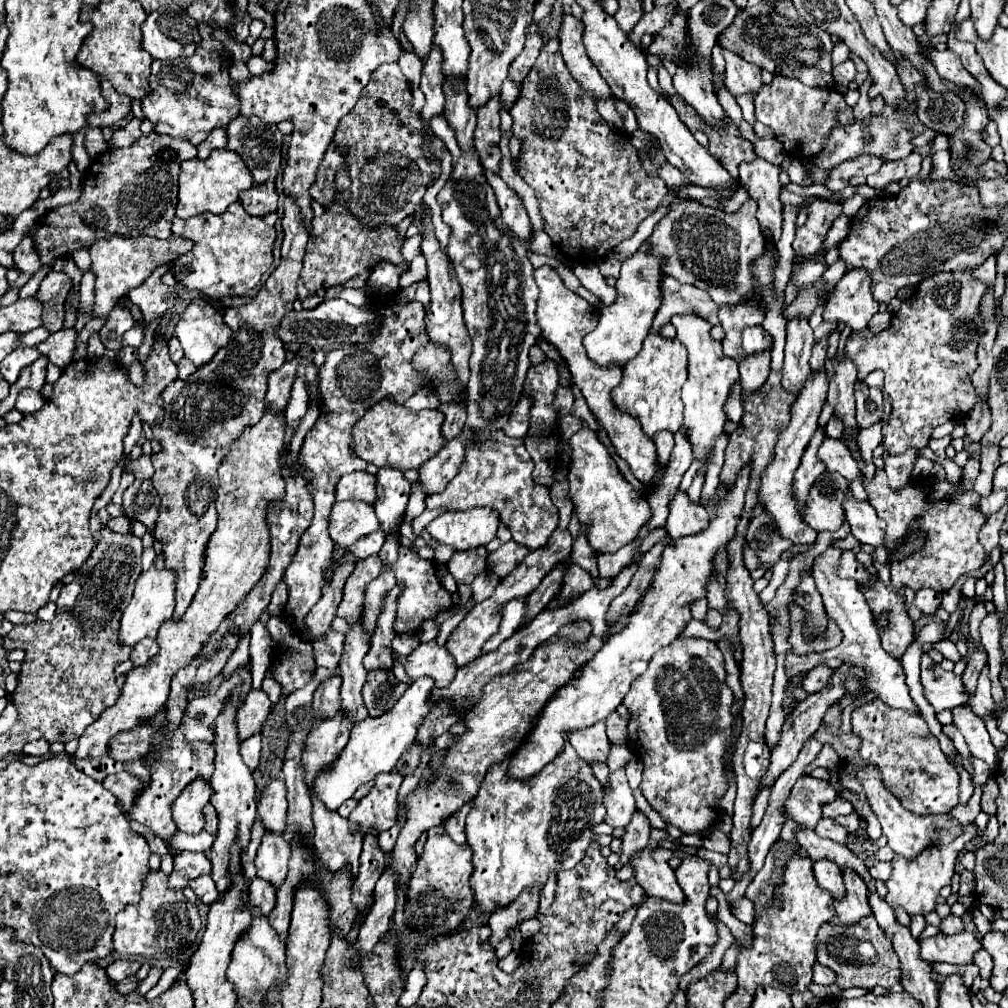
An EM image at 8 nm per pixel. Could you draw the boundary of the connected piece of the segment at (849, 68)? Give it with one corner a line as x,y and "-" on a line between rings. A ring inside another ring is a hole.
846,59
844,63
836,65
836,67
832,69
832,75
834,75
834,81
836,81
838,85
848,87
848,83
850,83
850,81
854,79
854,75
856,75
856,65
854,65
854,61
852,61
852,59

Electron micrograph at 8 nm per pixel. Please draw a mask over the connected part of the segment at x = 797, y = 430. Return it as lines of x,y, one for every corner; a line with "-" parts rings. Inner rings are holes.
822,369
820,373
814,373
806,381
800,397
792,405
792,419
790,419
790,425
780,433
780,439
776,443
776,457
762,473
760,501
766,505
766,511
772,515
772,523
778,527
778,531
794,543
814,543
816,541
816,531
812,531
812,527
808,527
796,511
796,503
792,499
790,487
792,487
794,471
800,465
800,457
802,457
808,441
812,439
814,431
818,429
818,415
820,415
822,405
826,403
826,391
828,391
828,381
826,381
826,371

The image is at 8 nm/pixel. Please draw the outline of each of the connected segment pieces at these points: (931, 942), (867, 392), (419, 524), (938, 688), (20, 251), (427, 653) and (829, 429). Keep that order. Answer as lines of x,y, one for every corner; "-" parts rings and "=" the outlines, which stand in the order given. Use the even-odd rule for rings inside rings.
962,931
956,935
938,933
930,939
920,941
920,957
928,963
944,961
952,965
966,965
972,963
974,953
980,949
982,949
980,939
970,931
=
856,381
856,421
860,427
870,427
882,421
882,391
868,387
864,381
=
434,509
433,511
425,510
420,516
413,519
411,526
413,532
417,537
421,537
422,531
426,528
426,526
438,515
444,513
444,509
=
926,651
922,655
920,679
922,679
922,687
924,687
924,697
928,697
930,705
936,709
936,713
944,711
944,709
954,709
968,699
960,677
944,671
940,667
940,663
930,659
930,655
=
30,228
20,244
13,251
14,262
17,265
19,271
21,272
19,278
10,283
10,287
22,287
28,280
40,269
40,257
34,249
34,244
31,238
32,233
35,228
=
436,641
420,643
418,649
414,649
406,657
404,667
412,681
428,675
436,681
436,687
446,687
456,673
454,657
448,653
446,647
438,647
=
836,415
828,421
826,425
826,435
832,437
832,439
840,439
842,437
842,431
844,431
844,423
840,423
840,419
836,419

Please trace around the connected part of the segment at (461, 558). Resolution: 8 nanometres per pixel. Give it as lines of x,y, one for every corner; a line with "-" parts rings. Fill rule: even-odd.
476,547
472,551
456,551
452,559
446,563
446,569
456,579
456,583
472,583
476,575
488,569
488,555
486,547

